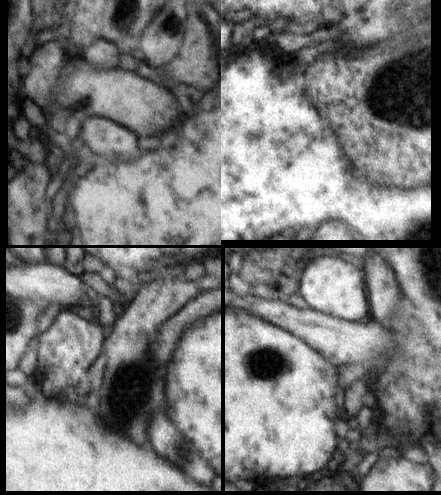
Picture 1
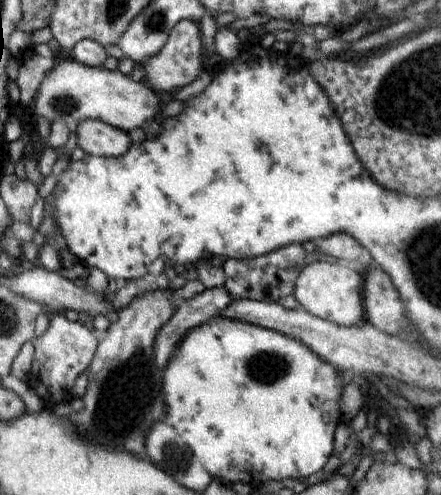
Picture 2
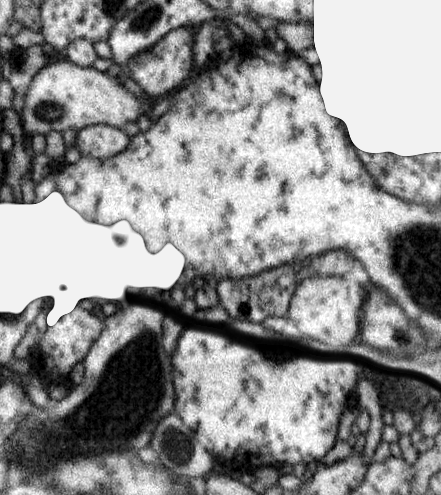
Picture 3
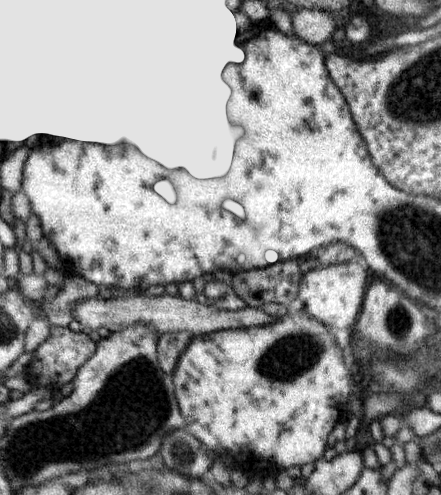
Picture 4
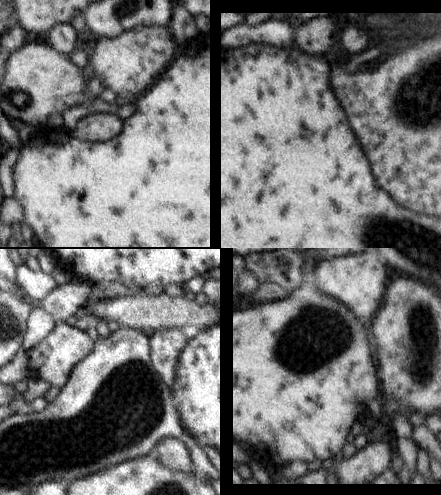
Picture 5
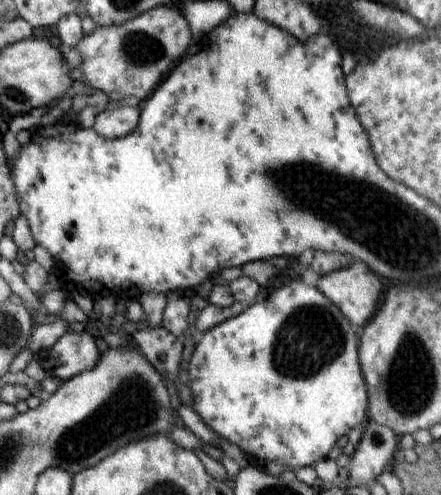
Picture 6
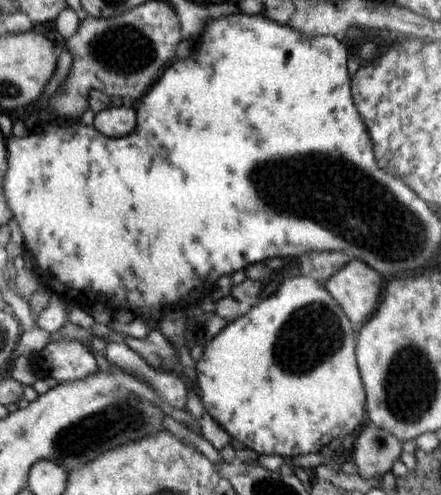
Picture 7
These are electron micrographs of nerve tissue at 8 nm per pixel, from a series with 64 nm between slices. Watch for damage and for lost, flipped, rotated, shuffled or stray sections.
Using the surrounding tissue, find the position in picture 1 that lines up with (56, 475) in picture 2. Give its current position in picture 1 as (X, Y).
(62, 471)

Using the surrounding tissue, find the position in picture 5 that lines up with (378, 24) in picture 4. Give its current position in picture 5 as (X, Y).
(374, 30)

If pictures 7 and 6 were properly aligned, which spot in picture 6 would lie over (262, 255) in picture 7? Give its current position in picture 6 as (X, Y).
(261, 251)

